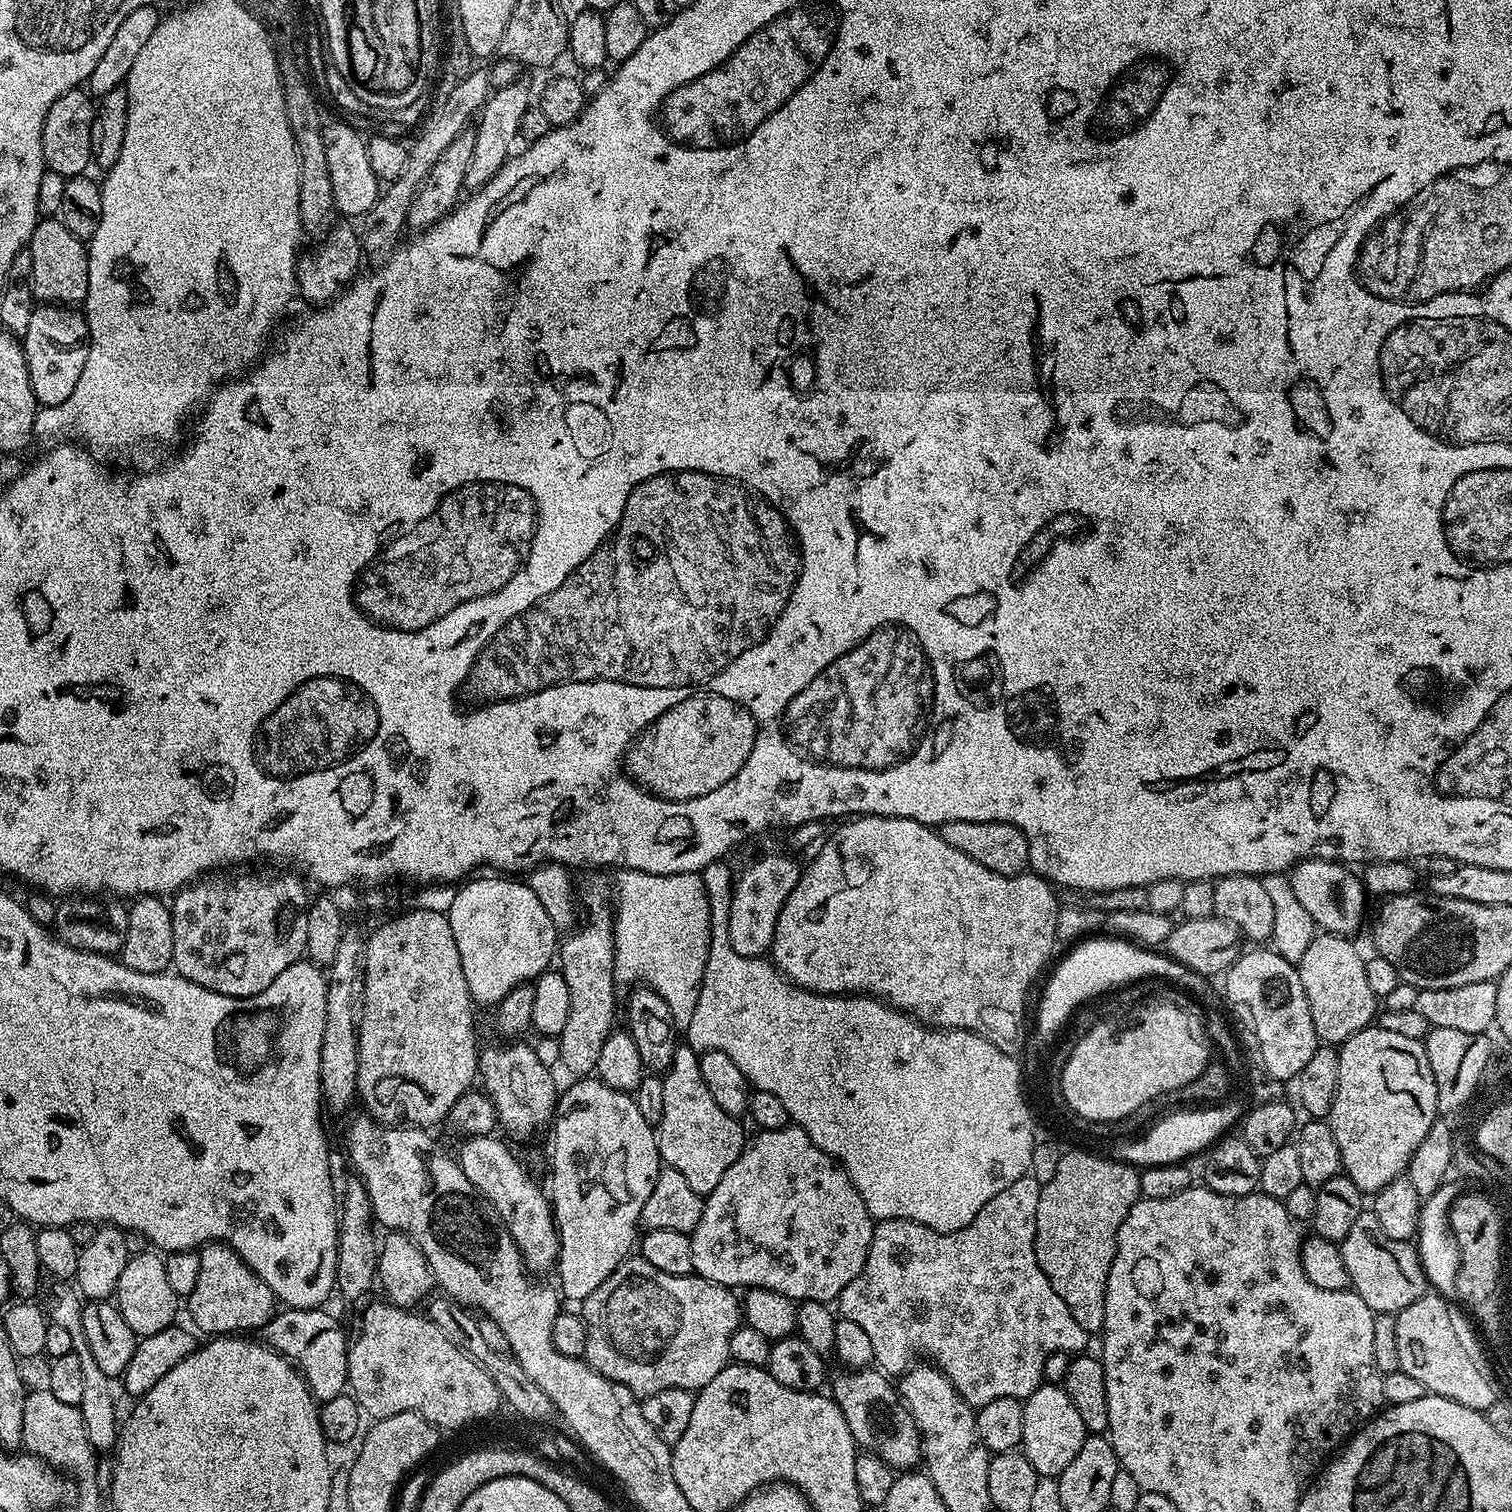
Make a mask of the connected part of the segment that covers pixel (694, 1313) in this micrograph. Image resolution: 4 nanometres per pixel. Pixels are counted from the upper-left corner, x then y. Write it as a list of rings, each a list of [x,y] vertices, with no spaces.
[[[632,1254],[627,1259],[624,1259],[614,1269],[613,1273],[592,1294],[584,1299],[582,1308],[584,1308],[582,1309],[582,1315],[586,1326],[586,1350],[584,1351],[583,1359],[598,1374],[602,1374],[619,1384],[625,1384],[637,1398],[647,1398],[658,1394],[662,1390],[670,1390],[671,1388],[687,1388],[689,1390],[704,1388],[706,1382],[710,1382],[710,1378],[714,1378],[714,1374],[718,1374],[730,1363],[728,1355],[730,1338],[734,1334],[734,1330],[738,1330],[742,1323],[742,1300],[733,1289],[724,1288],[720,1284],[715,1284],[695,1274],[690,1276],[666,1274],[664,1271],[650,1266],[650,1262],[646,1262],[643,1256],[639,1254]]]

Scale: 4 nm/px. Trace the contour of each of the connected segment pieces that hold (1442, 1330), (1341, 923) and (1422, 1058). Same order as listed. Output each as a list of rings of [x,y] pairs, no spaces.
[[[1425,1294],[1418,1302],[1410,1302],[1406,1310],[1395,1313],[1400,1371],[1418,1378],[1425,1393],[1453,1400],[1475,1412],[1487,1413],[1498,1398],[1497,1373],[1490,1363],[1489,1353],[1480,1340],[1476,1341],[1468,1325],[1469,1317],[1448,1304],[1442,1295]]]
[[[1305,858],[1291,869],[1290,879],[1294,895],[1302,907],[1314,918],[1317,929],[1328,934],[1351,937],[1360,928],[1360,896],[1362,880],[1355,871],[1331,858]]]
[[[1369,1026],[1358,1034],[1354,1034],[1346,1043],[1339,1045],[1338,1051],[1340,1053],[1338,1058],[1338,1090],[1334,1094],[1334,1106],[1326,1120],[1334,1130],[1334,1138],[1338,1138],[1338,1150],[1342,1154],[1342,1162],[1344,1163],[1343,1171],[1354,1182],[1354,1186],[1360,1188],[1361,1192],[1375,1194],[1378,1190],[1382,1190],[1382,1186],[1394,1182],[1394,1178],[1407,1173],[1408,1163],[1414,1150],[1418,1150],[1418,1146],[1422,1146],[1422,1138],[1426,1138],[1426,1134],[1430,1134],[1430,1126],[1434,1126],[1434,1122],[1438,1118],[1438,1090],[1434,1082],[1434,1070],[1430,1070],[1430,1058],[1426,1058],[1426,1050],[1421,1041],[1406,1038],[1402,1034],[1393,1034],[1391,1030],[1379,1026]]]

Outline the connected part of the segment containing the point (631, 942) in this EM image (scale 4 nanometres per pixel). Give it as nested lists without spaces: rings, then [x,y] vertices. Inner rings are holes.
[[[622,868],[615,874],[612,972],[616,983],[632,986],[639,982],[653,988],[666,1002],[673,1025],[686,1030],[690,1026],[690,1018],[694,1018],[694,1006],[698,1006],[712,937],[705,877],[699,872],[669,876],[646,874],[633,868]]]

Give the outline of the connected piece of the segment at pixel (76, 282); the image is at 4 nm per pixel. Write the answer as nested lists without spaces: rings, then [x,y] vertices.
[[[44,218],[28,239],[26,250],[34,258],[30,287],[40,304],[83,305],[88,289],[88,250],[85,241],[66,230],[63,220]]]

